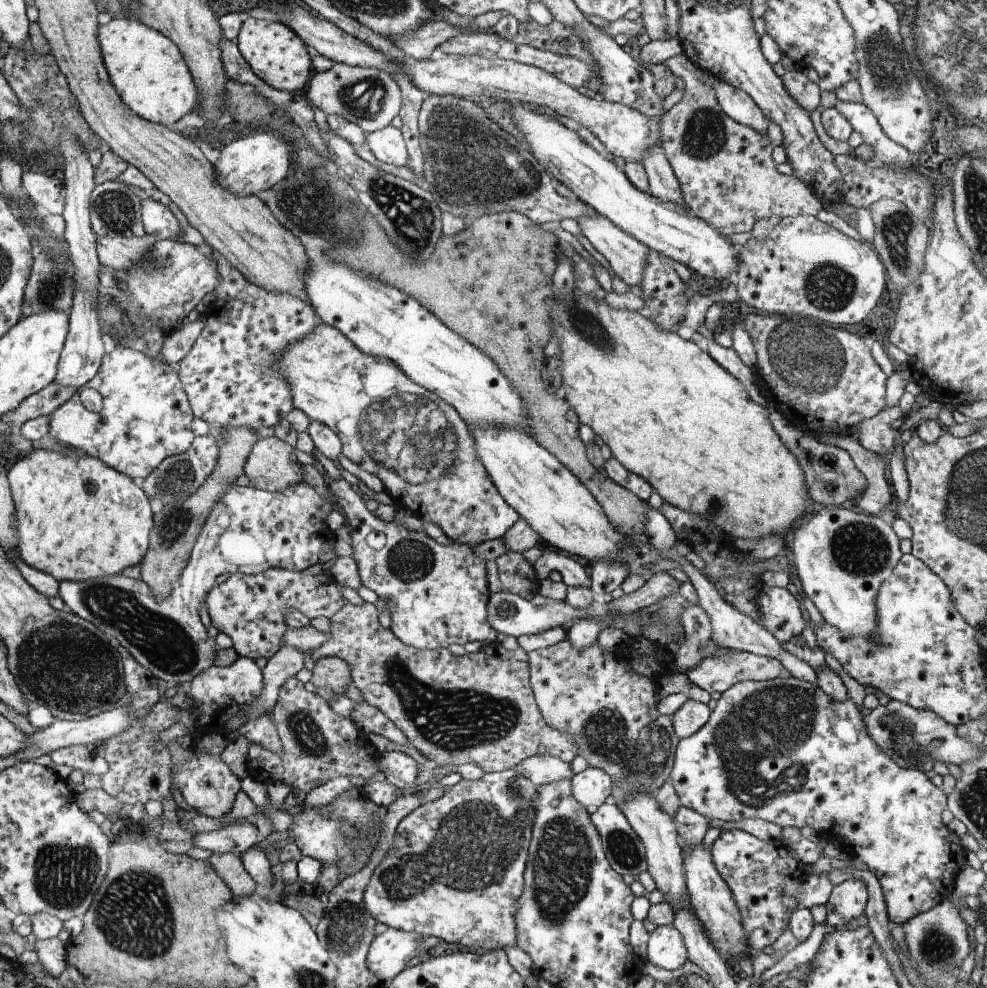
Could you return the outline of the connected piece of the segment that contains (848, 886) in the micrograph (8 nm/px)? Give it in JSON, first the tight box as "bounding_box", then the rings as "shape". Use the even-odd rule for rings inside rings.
{"bounding_box":[826,878,868,928],"shape":[[[848,878],[832,889],[828,902],[826,924],[830,928],[845,928],[848,922],[864,914],[868,902],[868,889],[864,882]]]}

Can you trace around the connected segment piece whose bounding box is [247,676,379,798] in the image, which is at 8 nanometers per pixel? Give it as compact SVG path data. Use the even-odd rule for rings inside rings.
M295 676L283 684L271 717L283 741L283 749L275 753L249 742L247 750L248 774L260 782L287 782L293 786L294 796L302 798L317 782L338 776L348 776L351 780L353 776L360 776L366 785L379 770L379 753L368 741L367 733L363 733L350 717L337 716L324 697L306 690L304 683Z

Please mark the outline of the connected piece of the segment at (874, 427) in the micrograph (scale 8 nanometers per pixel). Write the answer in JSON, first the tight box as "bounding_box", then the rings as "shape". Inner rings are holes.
{"bounding_box":[858,406,901,461],"shape":[[[891,406],[861,422],[858,436],[860,444],[888,461],[895,452],[895,441],[900,433],[892,427],[892,423],[901,417],[899,407]]]}

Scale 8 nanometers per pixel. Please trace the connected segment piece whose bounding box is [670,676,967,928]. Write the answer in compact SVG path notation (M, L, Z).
M776 677L769 681L742 681L731 686L721 694L716 707L711 712L711 718L695 735L687 739L679 739L675 750L675 763L671 770L670 780L681 800L681 806L695 810L698 814L709 819L720 818L728 822L740 822L746 818L762 818L768 822L785 826L811 826L819 832L830 832L830 836L844 836L852 848L856 850L856 857L868 866L868 870L878 878L885 903L887 914L893 927L901 927L907 920L917 914L930 910L935 904L942 902L953 891L953 882L956 875L966 865L967 851L958 844L958 836L948 829L942 821L942 812L947 808L948 796L936 787L926 773L909 768L902 768L894 762L874 741L867 731L863 707L856 705L850 697L839 701L830 698L817 684L805 680L789 677Z

